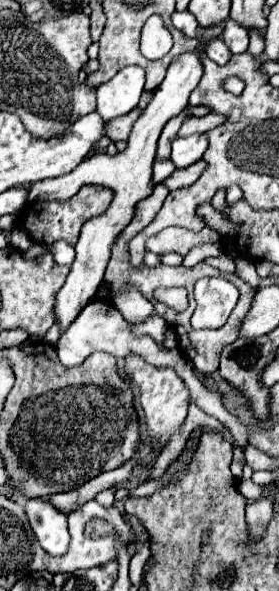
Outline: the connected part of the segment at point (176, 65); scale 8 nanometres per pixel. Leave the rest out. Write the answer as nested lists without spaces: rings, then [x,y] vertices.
[[[187,52],[187,54],[173,58],[167,68],[165,80],[153,92],[151,102],[147,104],[147,108],[141,112],[141,116],[133,124],[133,130],[127,138],[127,148],[123,152],[117,152],[115,156],[93,154],[93,156],[85,158],[77,166],[77,170],[63,174],[59,178],[53,178],[53,180],[39,180],[29,186],[29,200],[71,198],[85,184],[99,184],[99,186],[113,190],[113,200],[108,209],[103,214],[89,219],[82,226],[79,240],[75,244],[77,258],[71,266],[67,282],[57,292],[55,314],[57,314],[57,322],[61,324],[61,330],[65,330],[77,318],[77,314],[93,300],[93,296],[97,294],[97,288],[103,282],[103,274],[105,274],[109,254],[111,254],[111,244],[123,232],[123,228],[133,220],[133,210],[135,210],[137,202],[141,202],[143,198],[147,198],[153,192],[155,184],[153,184],[151,168],[153,168],[153,160],[155,160],[155,152],[157,152],[157,138],[159,138],[163,126],[167,124],[167,120],[173,118],[175,114],[179,114],[189,104],[189,94],[201,80],[201,74],[203,74],[203,66],[201,66],[199,54]]]

